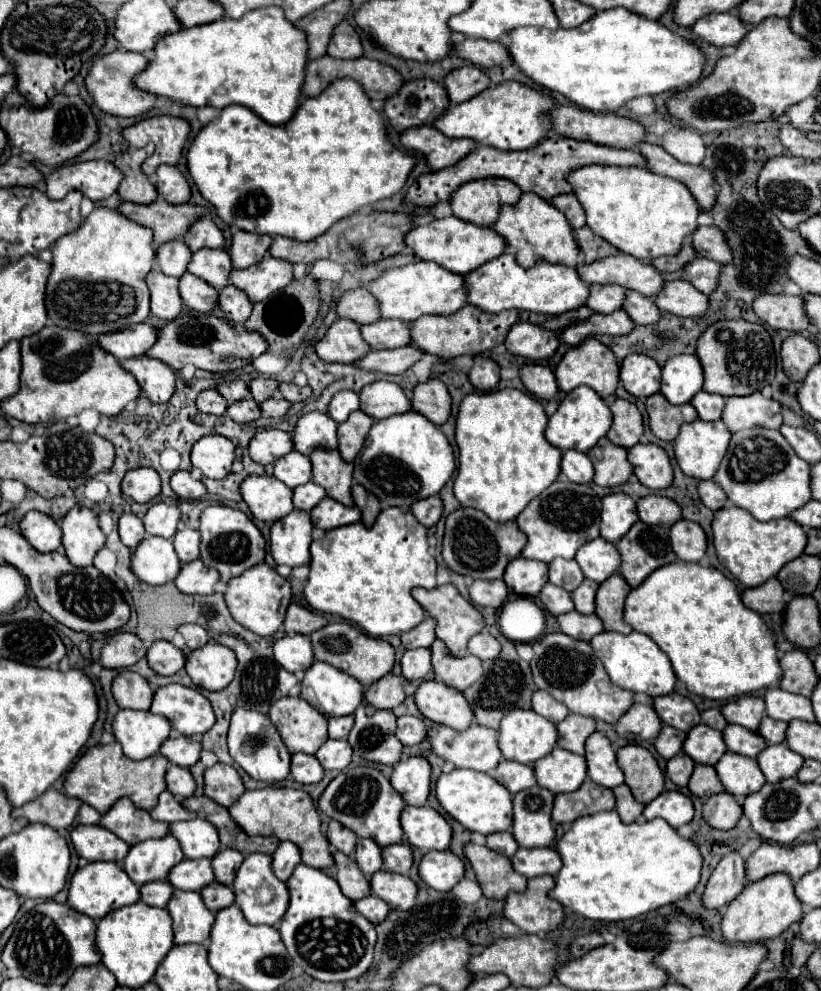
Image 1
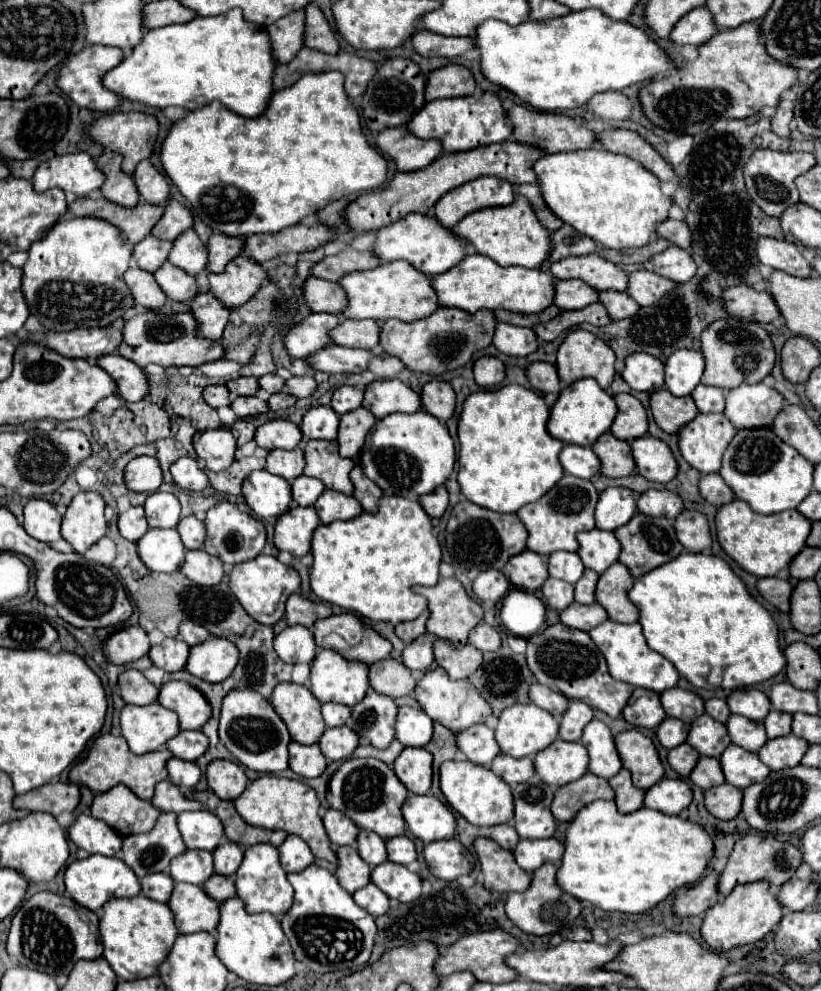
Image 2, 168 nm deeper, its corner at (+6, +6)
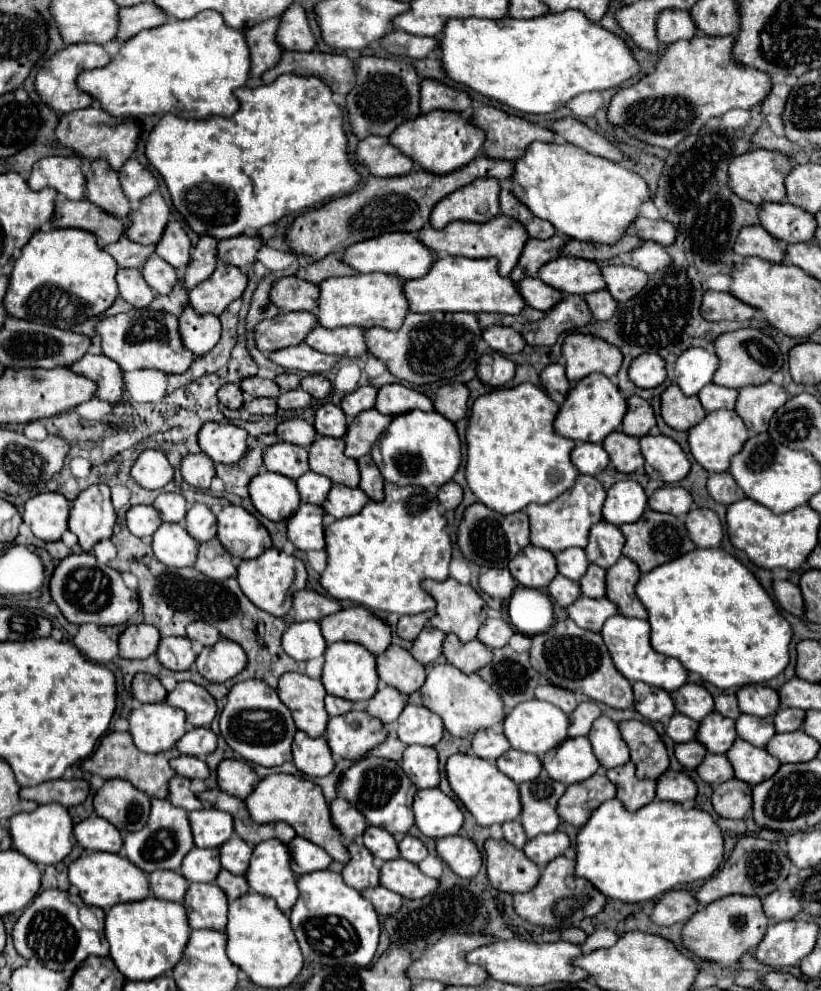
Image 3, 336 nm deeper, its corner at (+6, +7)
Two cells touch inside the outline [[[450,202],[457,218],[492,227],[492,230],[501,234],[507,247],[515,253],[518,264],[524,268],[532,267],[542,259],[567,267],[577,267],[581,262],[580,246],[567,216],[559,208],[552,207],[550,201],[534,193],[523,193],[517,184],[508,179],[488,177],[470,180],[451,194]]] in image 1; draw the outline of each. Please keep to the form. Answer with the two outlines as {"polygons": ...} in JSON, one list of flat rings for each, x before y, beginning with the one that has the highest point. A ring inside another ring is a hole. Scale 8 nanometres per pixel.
{"polygons":[[[505,178,470,180,451,194,451,210,461,220,492,227,500,208,516,204,522,193,517,184]],[[522,193,516,204,501,207,492,230,502,235,507,247,515,253,516,261,524,268,532,267,542,259,567,267,577,267,581,262,580,246,567,216,559,208,552,207,550,201,534,193]]]}

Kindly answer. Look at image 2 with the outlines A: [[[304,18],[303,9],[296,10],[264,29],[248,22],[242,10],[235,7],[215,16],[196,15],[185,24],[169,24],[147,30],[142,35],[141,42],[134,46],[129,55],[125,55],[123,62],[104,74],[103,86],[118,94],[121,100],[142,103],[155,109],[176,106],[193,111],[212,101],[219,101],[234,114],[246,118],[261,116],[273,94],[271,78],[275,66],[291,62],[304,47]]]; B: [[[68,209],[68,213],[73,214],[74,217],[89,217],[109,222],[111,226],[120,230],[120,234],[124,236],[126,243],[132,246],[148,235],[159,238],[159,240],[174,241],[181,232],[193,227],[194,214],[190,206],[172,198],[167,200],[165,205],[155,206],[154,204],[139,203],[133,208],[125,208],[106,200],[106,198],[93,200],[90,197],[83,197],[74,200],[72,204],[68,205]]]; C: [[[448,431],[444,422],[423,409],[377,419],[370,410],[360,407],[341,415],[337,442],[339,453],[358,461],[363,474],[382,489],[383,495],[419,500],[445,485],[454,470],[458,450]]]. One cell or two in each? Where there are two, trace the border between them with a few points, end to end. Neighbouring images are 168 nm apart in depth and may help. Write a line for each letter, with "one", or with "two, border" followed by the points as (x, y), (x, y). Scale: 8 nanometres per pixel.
A: two, border (265, 29), (270, 42), (270, 54), (277, 64)
B: two, border (163, 205), (161, 216), (152, 226), (150, 234)
C: two, border (377, 419), (368, 433), (365, 446), (361, 450), (358, 460)

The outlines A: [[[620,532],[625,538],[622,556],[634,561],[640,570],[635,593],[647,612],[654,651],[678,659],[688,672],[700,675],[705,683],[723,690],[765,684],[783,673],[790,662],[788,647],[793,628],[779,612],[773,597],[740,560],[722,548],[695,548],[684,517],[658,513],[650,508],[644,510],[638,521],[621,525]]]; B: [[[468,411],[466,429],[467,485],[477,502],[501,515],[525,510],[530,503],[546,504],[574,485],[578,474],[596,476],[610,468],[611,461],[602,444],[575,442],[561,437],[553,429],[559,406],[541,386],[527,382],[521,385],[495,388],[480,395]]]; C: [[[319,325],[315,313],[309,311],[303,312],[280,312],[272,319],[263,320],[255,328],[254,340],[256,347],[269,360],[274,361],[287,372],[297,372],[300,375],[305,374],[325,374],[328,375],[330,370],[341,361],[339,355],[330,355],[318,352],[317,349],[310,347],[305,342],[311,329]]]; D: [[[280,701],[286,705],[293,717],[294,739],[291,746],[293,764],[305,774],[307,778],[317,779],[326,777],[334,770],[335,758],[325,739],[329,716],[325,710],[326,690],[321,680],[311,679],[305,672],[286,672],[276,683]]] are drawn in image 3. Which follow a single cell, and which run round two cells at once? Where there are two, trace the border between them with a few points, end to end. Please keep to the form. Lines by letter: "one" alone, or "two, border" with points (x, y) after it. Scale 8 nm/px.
A: two, border (695, 548), (668, 560), (641, 574)
B: two, border (575, 442), (569, 456), (572, 466), (578, 473)
C: two, border (304, 342), (274, 350), (266, 355)
D: two, border (296, 730), (303, 731), (313, 738), (324, 736)

